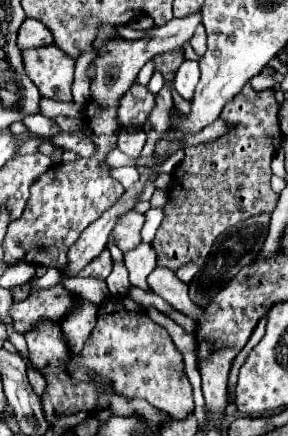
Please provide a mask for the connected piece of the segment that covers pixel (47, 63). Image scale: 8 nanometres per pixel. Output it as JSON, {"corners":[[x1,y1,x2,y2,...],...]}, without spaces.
{"corners":[[51,45,43,49,27,49,23,51,23,63,29,79,43,97,53,101,73,101,71,83,75,61,59,47]]}

